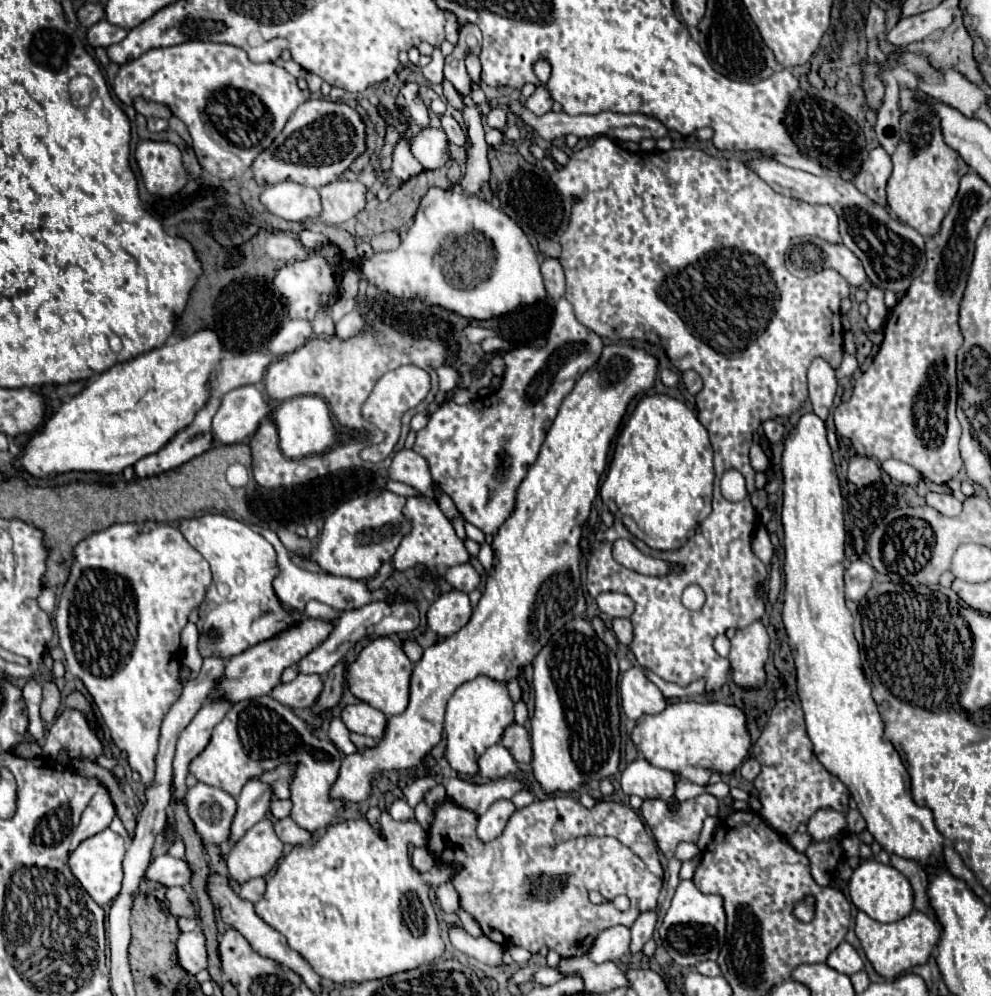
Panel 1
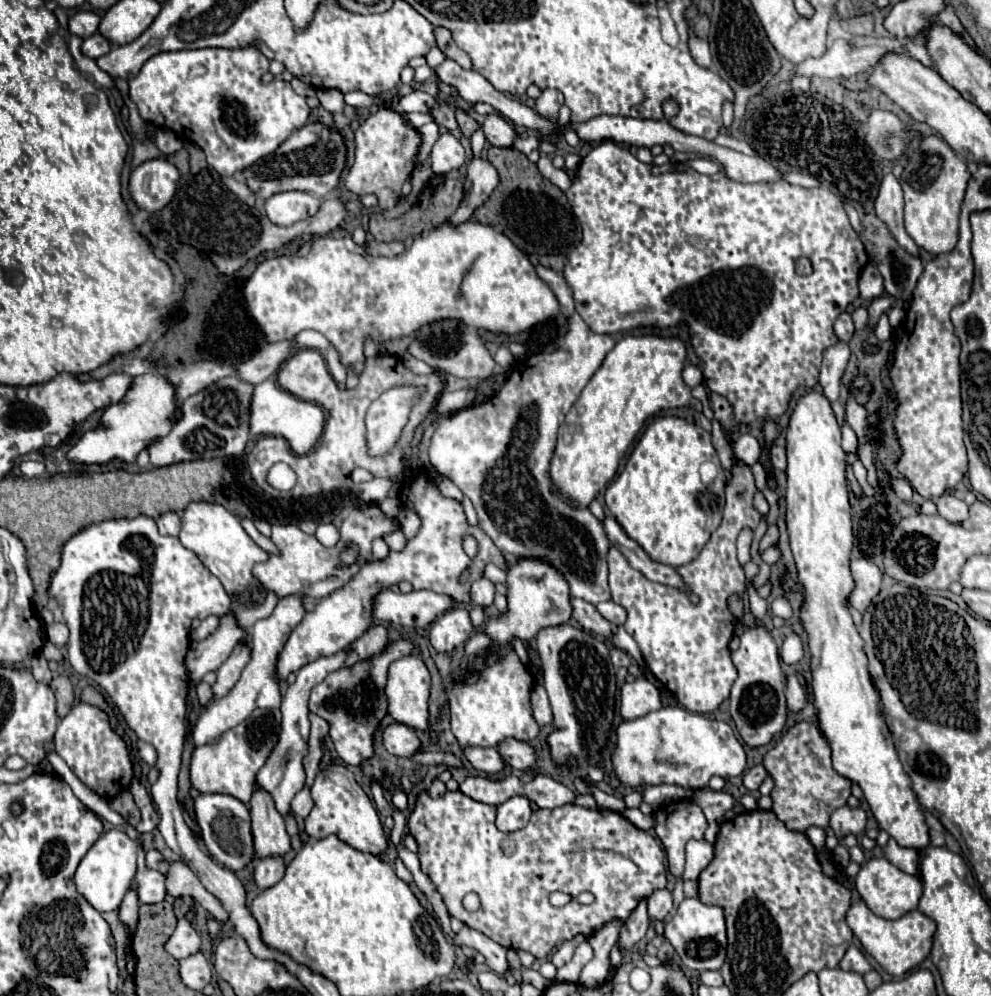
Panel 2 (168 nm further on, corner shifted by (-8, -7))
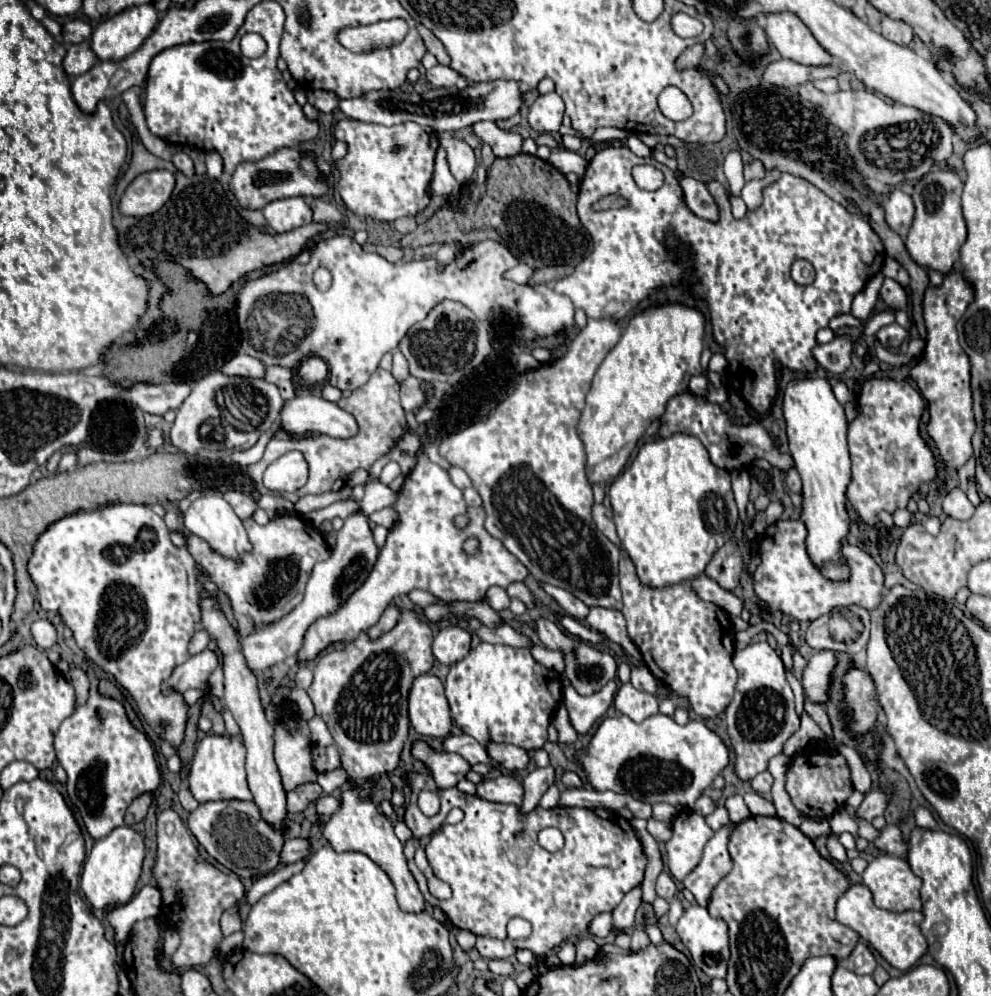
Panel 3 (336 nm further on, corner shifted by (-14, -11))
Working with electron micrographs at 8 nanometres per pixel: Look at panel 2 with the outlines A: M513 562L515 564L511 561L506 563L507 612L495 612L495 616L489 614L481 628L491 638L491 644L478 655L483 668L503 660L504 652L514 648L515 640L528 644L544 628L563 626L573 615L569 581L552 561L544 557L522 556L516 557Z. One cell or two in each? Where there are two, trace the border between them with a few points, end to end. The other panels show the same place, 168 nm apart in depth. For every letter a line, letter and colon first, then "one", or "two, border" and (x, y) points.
A: one

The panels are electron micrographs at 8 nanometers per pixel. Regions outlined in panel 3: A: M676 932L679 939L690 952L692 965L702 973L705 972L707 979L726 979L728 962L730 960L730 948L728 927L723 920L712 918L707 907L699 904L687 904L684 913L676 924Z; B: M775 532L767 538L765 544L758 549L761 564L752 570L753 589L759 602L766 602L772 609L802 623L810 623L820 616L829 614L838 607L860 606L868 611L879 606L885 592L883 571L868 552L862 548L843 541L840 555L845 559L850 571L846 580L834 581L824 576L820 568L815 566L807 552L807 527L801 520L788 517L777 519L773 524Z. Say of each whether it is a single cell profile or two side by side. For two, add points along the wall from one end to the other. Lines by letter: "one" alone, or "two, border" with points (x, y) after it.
A: one
B: one

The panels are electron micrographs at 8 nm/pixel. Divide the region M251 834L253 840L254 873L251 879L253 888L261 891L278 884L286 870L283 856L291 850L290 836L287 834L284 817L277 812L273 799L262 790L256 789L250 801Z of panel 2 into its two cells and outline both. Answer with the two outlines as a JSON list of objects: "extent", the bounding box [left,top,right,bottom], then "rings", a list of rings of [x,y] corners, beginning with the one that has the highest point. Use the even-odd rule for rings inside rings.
[{"extent":[249,790,291,860],"rings":[[[254,790],[249,807],[253,860],[285,856],[291,850],[290,836],[271,796],[268,792]]]},{"extent":[251,857,286,891],"rings":[[[267,857],[257,860],[254,865],[254,873],[251,879],[253,888],[259,888],[261,891],[267,890],[278,884],[286,870],[286,861],[283,857]]]}]

